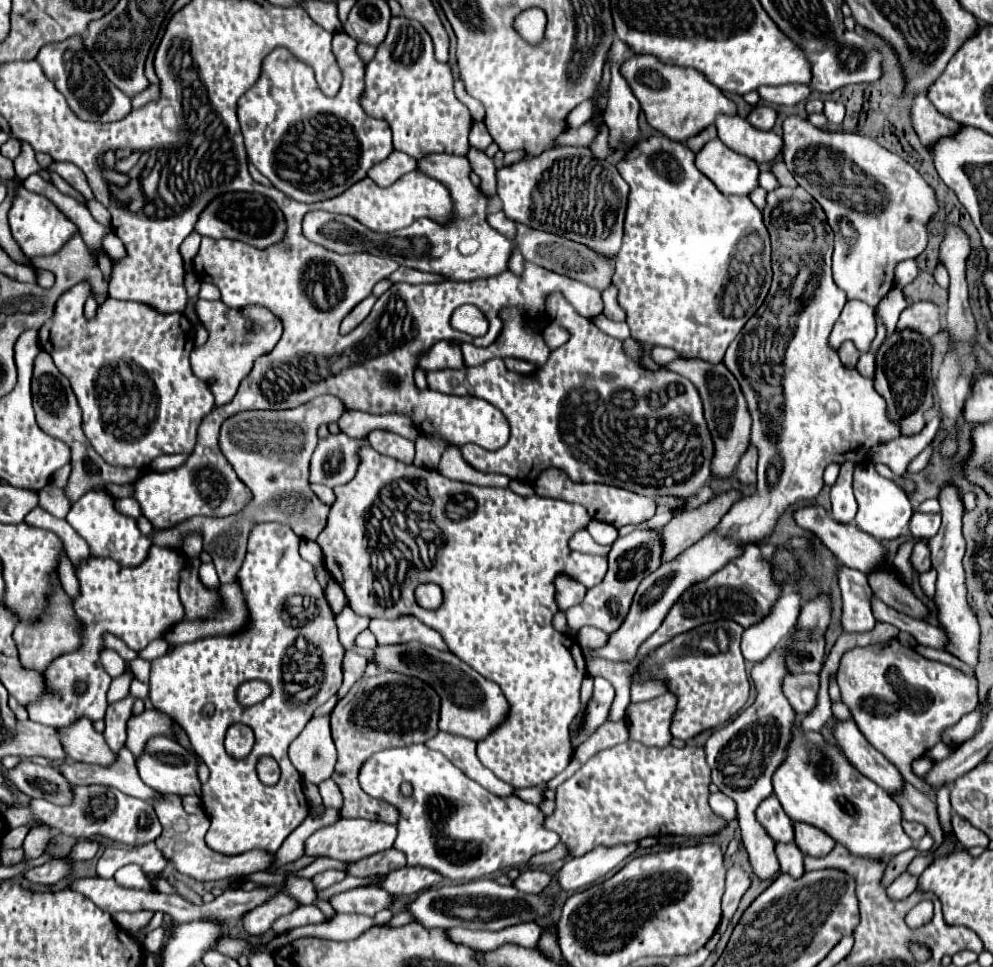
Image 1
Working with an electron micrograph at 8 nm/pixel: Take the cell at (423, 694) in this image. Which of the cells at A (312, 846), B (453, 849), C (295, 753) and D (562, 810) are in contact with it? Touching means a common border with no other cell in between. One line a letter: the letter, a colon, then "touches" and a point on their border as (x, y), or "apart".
A: touches (369, 820)
B: touches (373, 796)
C: touches (334, 745)
D: apart

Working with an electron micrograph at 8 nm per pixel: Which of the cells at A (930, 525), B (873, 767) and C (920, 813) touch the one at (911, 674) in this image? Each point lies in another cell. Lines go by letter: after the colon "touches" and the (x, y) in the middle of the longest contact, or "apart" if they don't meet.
A: apart
B: touches (878, 750)
C: touches (918, 789)

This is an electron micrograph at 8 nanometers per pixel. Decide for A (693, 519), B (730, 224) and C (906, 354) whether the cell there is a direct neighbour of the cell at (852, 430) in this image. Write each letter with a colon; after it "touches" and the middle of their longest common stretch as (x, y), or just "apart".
A: touches (704, 535)
B: touches (768, 289)
C: touches (886, 408)

